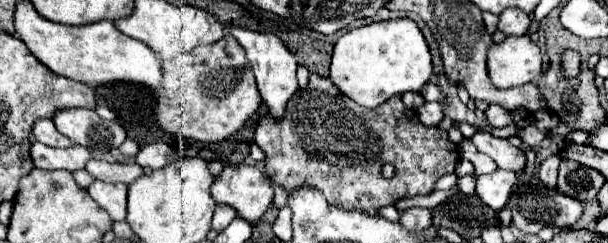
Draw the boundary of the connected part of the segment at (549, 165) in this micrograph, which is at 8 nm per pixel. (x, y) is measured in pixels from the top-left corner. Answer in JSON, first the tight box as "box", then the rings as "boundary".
{"box":[538,156,560,188],"boundary":[[[550,156],[550,158],[546,158],[546,160],[540,164],[540,168],[538,168],[538,178],[540,178],[546,186],[550,186],[550,188],[556,186],[558,164],[560,164],[560,158],[558,158],[558,156]]]}

